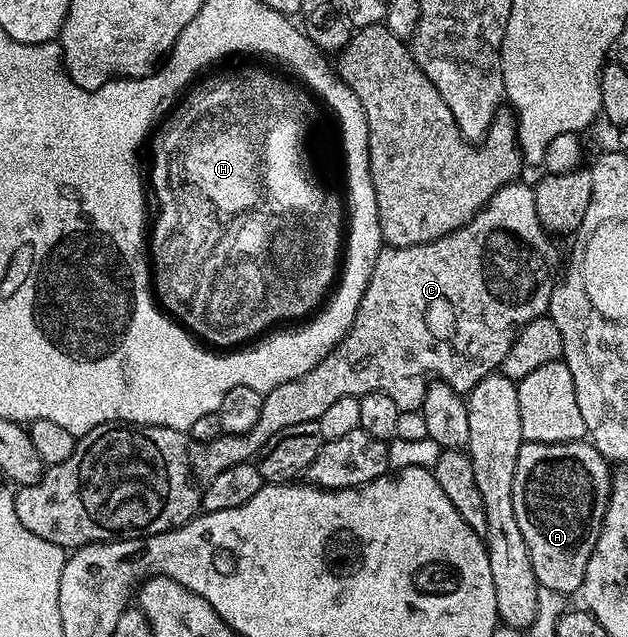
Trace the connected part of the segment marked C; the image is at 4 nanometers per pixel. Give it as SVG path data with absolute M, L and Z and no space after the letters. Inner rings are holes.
M513 182L502 186L492 195L490 202L485 208L482 208L470 222L466 222L466 226L462 226L458 230L454 230L434 242L415 244L405 248L381 247L378 258L374 262L374 270L370 274L370 282L362 294L362 302L358 306L358 314L354 314L354 322L350 326L350 330L342 338L342 342L337 344L333 352L326 354L326 358L322 358L322 362L318 362L318 366L314 366L314 370L310 370L310 374L306 374L297 380L282 382L282 386L274 386L274 390L263 393L258 422L254 422L251 430L237 436L225 434L210 442L198 442L188 432L179 432L173 428L163 428L157 424L145 424L143 426L117 426L112 422L100 424L94 430L83 433L77 439L74 454L70 458L66 458L66 462L51 465L44 475L41 476L38 484L26 484L17 487L16 506L19 521L30 532L40 535L46 542L56 543L58 547L65 550L75 550L81 548L83 544L95 544L97 542L142 540L145 536L171 532L173 528L180 528L188 523L193 516L201 511L202 501L206 490L210 486L210 482L214 482L214 478L218 478L218 474L222 474L222 470L230 470L230 466L249 463L262 450L262 446L266 446L266 442L270 442L270 438L274 438L274 434L278 434L278 430L286 430L286 426L298 426L298 422L319 421L320 415L332 403L338 402L338 398L343 396L362 397L371 392L377 392L378 394L389 396L393 400L394 406L398 406L401 412L419 412L430 383L430 378L444 381L445 384L449 384L458 393L467 394L471 392L472 387L478 382L482 382L484 376L493 375L499 369L500 363L503 362L506 354L510 352L510 346L514 346L520 331L531 320L547 313L552 292L556 289L558 283L558 273L562 268L562 252L560 256L555 242L552 241L555 239L553 239L548 229L544 227L544 223L538 218L538 210L534 202L532 188L529 185L526 186L520 183Z

